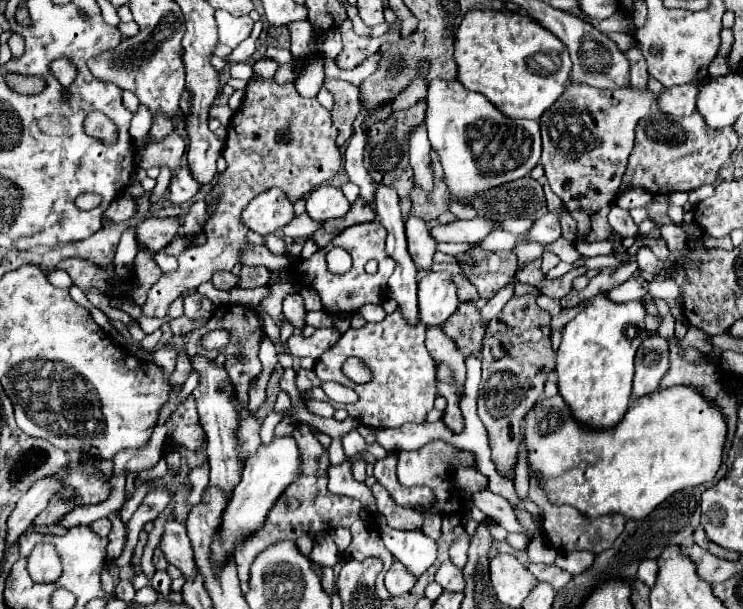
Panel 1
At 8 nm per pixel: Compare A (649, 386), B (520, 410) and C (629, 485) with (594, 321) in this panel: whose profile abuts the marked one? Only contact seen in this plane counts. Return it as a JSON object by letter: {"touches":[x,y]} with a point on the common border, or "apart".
{"A":{"touches":[633,365]},"B":{"touches":[555,360]},"C":{"touches":[586,424]}}

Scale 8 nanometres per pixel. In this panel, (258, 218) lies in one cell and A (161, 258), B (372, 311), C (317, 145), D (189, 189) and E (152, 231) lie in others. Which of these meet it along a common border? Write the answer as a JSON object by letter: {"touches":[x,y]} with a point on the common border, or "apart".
{"A":"apart","B":"apart","C":{"touches":[256,196]},"D":"apart","E":"apart"}

